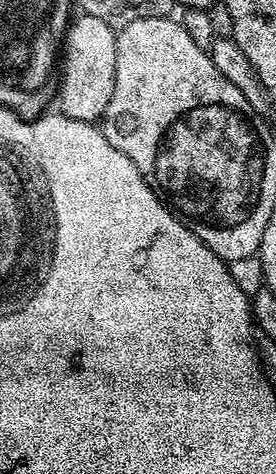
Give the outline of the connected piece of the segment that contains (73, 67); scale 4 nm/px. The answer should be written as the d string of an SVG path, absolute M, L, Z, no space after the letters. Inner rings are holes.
M75 19L70 43L63 50L65 68L59 73L60 112L71 119L93 123L104 118L107 103L115 91L115 55L117 54L118 30L101 19Z

